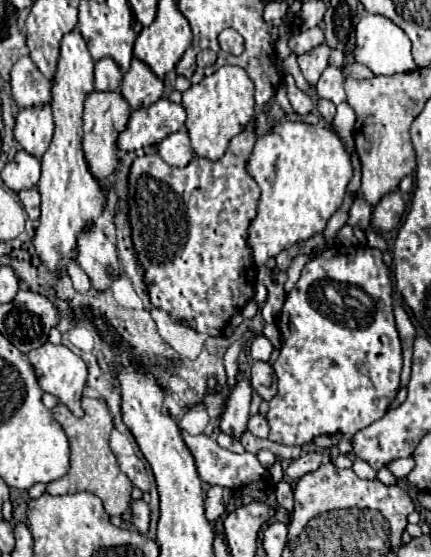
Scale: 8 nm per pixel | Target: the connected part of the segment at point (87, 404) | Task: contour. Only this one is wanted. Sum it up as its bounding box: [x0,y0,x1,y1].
[48,398,132,516]

